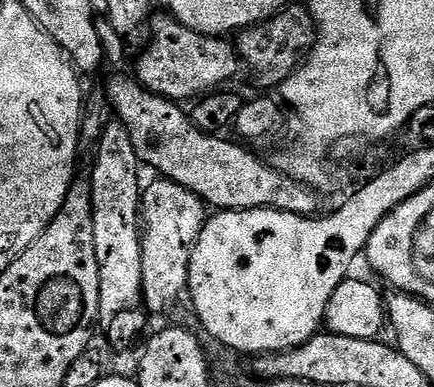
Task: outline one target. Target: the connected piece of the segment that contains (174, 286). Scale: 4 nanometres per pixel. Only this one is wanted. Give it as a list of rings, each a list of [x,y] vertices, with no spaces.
[[[169,179],[155,180],[144,187],[141,197],[142,301],[150,313],[167,309],[188,289],[190,251],[207,221],[207,207],[201,198]]]

